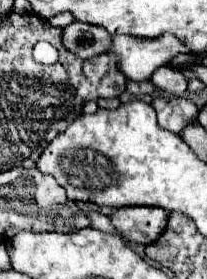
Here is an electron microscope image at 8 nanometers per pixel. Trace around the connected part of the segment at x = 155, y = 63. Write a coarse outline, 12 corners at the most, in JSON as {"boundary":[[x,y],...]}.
{"boundary":[[112,36],[108,54],[134,82],[150,80],[182,50],[174,36],[154,42]]}

